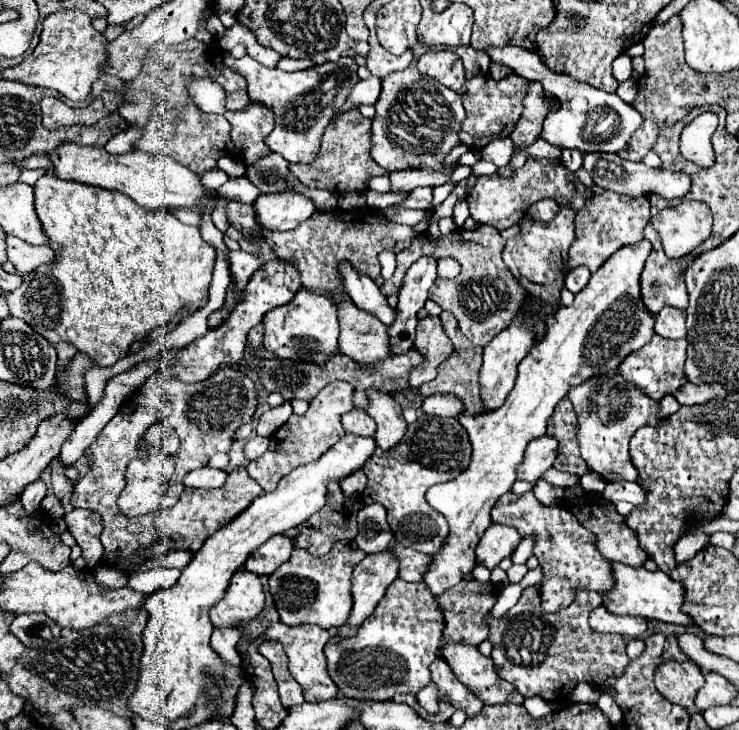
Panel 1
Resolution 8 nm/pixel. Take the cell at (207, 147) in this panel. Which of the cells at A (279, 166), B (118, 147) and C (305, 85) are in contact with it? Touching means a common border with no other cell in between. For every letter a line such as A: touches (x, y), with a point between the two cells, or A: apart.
A: apart
B: touches (140, 137)
C: touches (240, 74)

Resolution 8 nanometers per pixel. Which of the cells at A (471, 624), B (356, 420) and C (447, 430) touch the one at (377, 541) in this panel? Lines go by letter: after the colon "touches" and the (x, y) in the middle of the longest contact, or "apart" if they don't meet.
A: apart
B: apart
C: touches (386, 516)

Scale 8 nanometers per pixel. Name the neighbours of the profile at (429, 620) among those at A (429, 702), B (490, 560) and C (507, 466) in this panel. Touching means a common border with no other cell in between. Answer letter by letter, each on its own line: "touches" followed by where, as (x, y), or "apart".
A: touches (423, 688)
B: apart
C: touches (428, 588)

